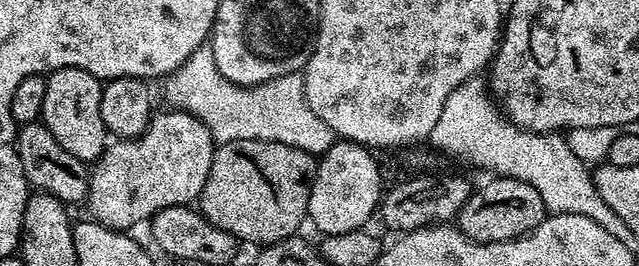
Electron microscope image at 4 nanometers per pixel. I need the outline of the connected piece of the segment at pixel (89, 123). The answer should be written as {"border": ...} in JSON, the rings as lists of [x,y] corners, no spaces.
{"border":[[[77,67],[55,69],[46,74],[47,96],[43,103],[41,120],[44,127],[78,161],[93,163],[103,154],[109,144],[109,134],[101,119],[101,95],[103,85],[100,78],[89,75]]]}

